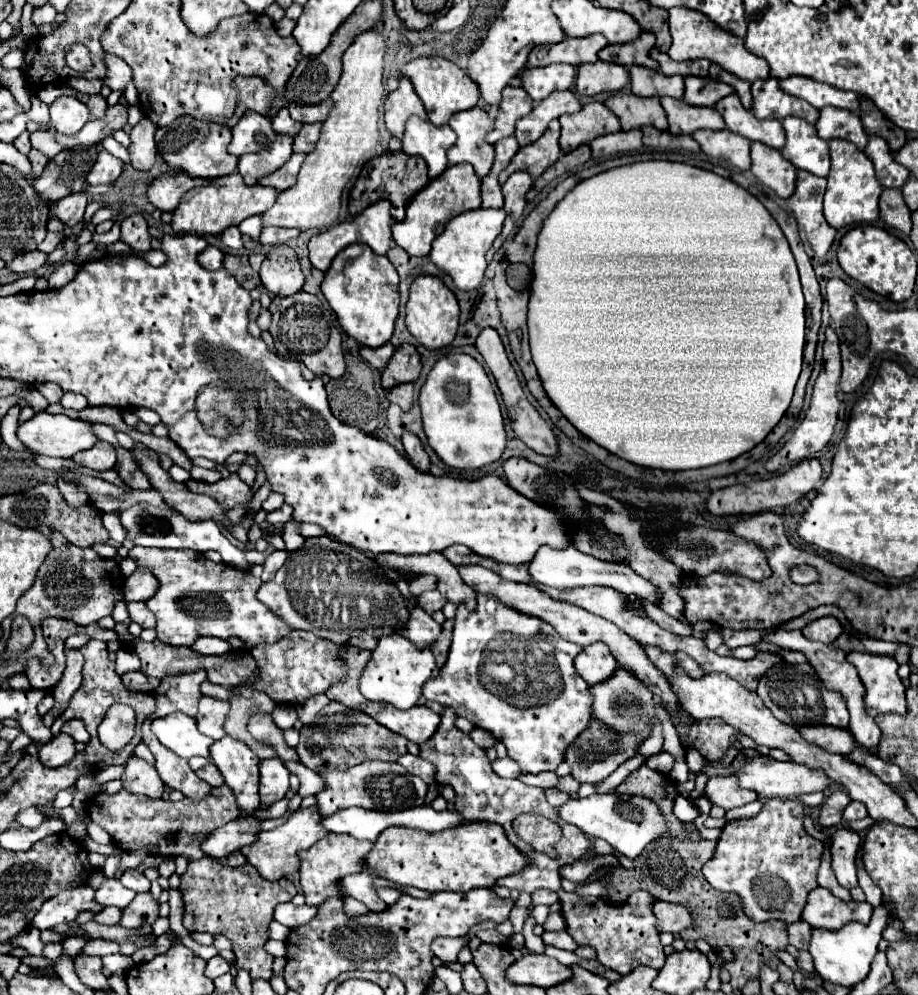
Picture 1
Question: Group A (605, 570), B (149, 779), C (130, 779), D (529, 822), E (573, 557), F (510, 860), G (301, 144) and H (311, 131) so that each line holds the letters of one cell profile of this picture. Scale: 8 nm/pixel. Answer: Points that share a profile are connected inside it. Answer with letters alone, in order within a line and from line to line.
A E
B C
D
F
G H

